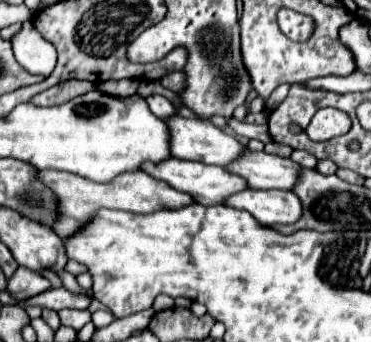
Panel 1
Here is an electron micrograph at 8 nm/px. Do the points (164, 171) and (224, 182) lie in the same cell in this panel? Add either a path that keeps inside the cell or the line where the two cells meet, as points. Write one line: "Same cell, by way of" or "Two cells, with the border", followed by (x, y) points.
Same cell, by way of (171, 178)

